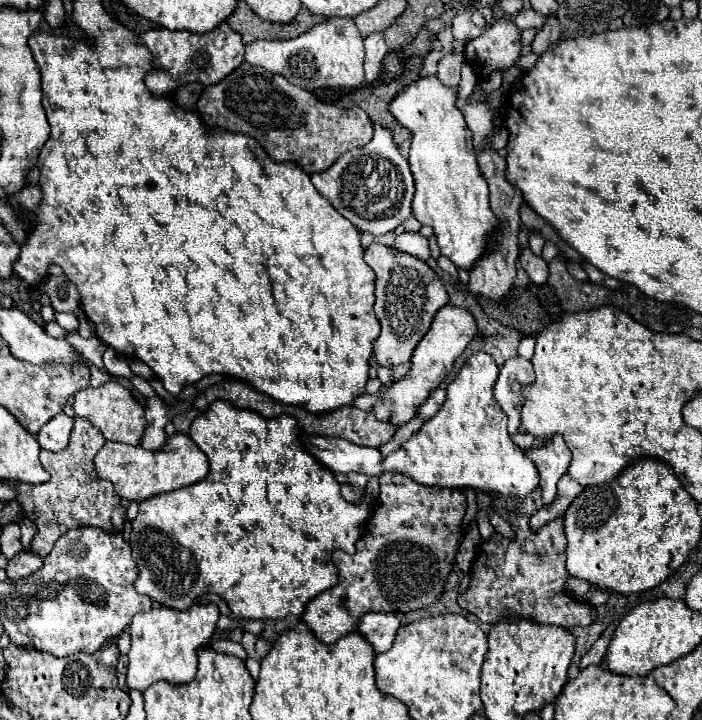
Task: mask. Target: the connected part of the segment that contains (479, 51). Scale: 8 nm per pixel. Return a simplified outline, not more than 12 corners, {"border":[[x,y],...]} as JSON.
{"border":[[512,19],[466,43],[464,55],[480,79],[512,67],[522,51]]}

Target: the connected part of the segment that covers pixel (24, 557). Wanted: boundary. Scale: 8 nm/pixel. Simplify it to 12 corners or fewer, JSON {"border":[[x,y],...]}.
{"border":[[32,551],[16,553],[6,567],[8,579],[26,577],[44,559]]}

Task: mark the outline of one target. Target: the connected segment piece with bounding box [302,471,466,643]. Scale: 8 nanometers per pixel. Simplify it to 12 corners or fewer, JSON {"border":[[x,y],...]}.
{"border":[[380,475],[338,585],[306,605],[322,643],[444,593],[466,497]]}

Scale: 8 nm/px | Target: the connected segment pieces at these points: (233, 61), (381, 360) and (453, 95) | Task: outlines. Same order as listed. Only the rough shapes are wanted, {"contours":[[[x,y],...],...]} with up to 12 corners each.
{"contours":[[[228,23],[208,33],[160,27],[146,85],[168,95],[192,81],[214,85],[244,61]],[[380,243],[378,365],[410,365],[446,287],[424,261]],[[428,75],[388,109],[412,133],[412,215],[470,269],[498,221],[458,87]]]}

